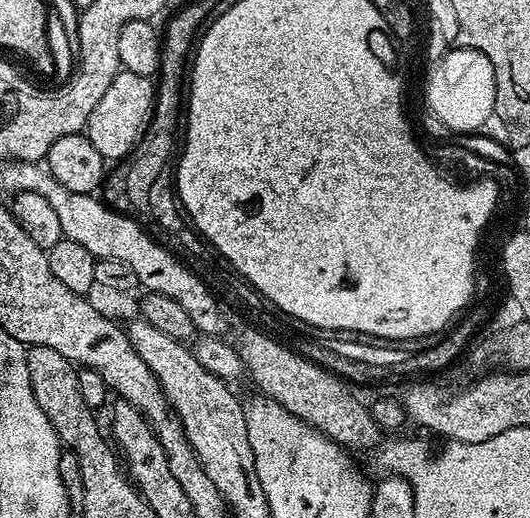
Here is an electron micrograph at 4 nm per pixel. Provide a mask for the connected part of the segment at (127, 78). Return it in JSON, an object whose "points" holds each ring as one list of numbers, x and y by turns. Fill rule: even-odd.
{"points":[[121,70,114,82,106,85,106,94,94,106,94,114,90,114,86,135,88,141,102,154,105,161,119,162,132,153,132,149,140,143,140,137,148,130,152,121,152,113,156,106,158,88,153,77,142,74,130,74]]}

